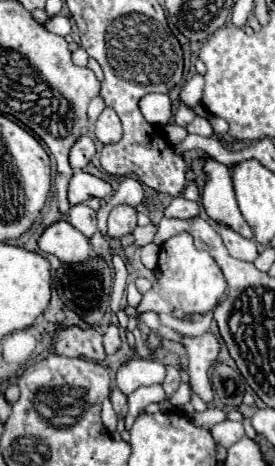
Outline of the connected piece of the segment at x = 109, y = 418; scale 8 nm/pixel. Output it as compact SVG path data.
M108 398L102 402L102 422L104 422L104 426L108 428L110 434L116 430L116 422L118 422L118 418L116 418L116 414L114 414L112 404L110 404Z

